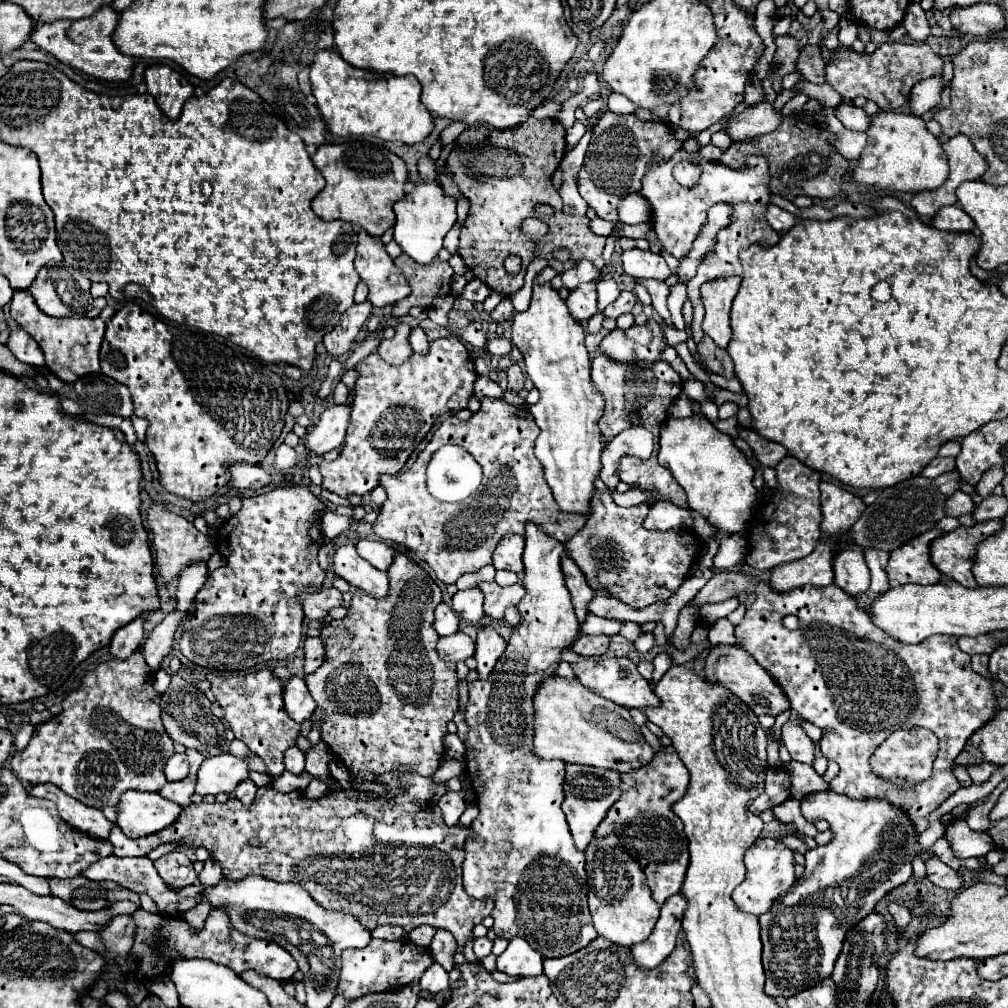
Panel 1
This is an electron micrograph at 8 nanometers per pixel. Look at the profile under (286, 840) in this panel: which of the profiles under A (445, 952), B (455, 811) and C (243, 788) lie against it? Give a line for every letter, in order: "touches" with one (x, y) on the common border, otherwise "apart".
A: touches (449, 932)
B: touches (442, 813)
C: touches (243, 802)

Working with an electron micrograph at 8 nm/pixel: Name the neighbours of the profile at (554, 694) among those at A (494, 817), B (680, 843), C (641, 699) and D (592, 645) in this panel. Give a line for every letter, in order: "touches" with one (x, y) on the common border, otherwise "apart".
A: touches (533, 725)
B: touches (640, 767)
C: touches (601, 694)
D: apart

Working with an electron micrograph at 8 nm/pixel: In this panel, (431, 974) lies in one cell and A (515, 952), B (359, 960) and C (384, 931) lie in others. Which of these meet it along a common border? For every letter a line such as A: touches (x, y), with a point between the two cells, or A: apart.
A: apart
B: touches (424, 971)
C: apart

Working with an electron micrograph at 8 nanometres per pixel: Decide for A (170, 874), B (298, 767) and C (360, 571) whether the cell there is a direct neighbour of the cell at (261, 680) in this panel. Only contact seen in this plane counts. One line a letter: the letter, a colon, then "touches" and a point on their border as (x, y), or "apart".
A: apart
B: touches (283, 756)
C: apart

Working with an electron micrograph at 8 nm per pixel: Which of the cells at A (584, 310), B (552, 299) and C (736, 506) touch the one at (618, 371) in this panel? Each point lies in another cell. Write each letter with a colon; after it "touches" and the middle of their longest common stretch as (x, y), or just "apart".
A: apart
B: touches (603, 397)
C: touches (662, 425)

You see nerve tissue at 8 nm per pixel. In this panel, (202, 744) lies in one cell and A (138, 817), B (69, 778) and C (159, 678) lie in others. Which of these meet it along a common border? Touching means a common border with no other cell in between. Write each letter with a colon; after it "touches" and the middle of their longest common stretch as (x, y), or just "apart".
A: apart
B: touches (162, 721)
C: touches (168, 685)

